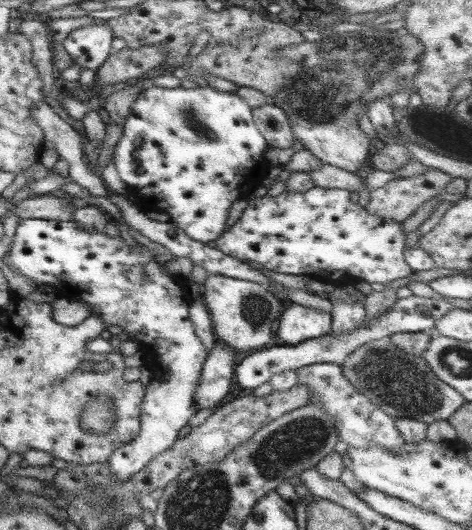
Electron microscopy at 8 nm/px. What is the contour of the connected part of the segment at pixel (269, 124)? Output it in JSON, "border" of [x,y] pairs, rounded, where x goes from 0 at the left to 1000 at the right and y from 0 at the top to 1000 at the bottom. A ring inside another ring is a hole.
{"border":[[[553,196],[534,204],[534,223],[566,277],[617,279],[625,257],[617,249],[610,217],[581,196]]]}

